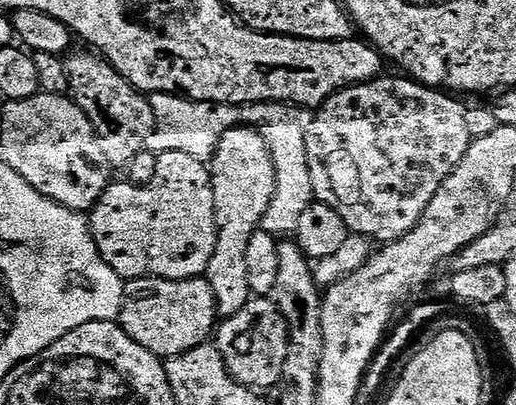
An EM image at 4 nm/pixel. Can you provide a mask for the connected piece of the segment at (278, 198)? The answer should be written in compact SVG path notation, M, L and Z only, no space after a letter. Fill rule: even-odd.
M153 93L150 100L156 116L154 141L155 144L160 144L158 147L160 153L182 151L182 155L194 155L194 159L208 163L215 158L221 139L230 130L237 127L251 127L261 133L274 159L276 186L270 199L270 207L266 207L259 228L277 239L295 234L298 219L302 219L306 207L314 204L310 167L306 155L308 127L305 118L300 118L299 108L283 103L215 105L205 101L190 101L174 93Z

